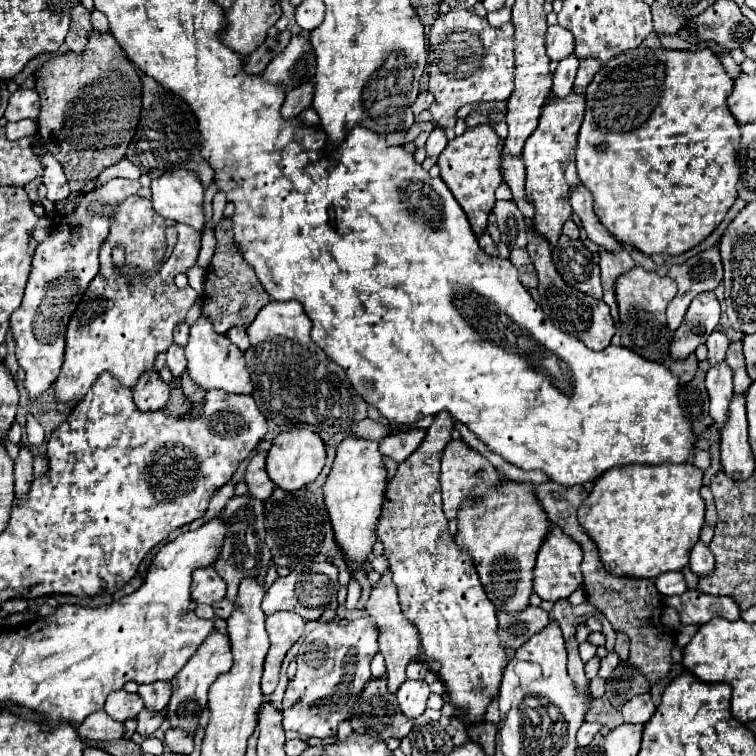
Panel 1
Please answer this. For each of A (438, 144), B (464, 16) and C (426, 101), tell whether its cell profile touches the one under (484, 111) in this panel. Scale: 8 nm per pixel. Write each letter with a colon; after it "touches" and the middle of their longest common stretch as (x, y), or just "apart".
A: apart
B: touches (493, 100)
C: apart

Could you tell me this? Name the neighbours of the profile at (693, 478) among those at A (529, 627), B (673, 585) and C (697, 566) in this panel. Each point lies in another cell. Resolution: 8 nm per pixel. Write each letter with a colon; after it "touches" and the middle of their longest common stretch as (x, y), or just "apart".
A: apart
B: touches (665, 572)
C: touches (690, 551)

